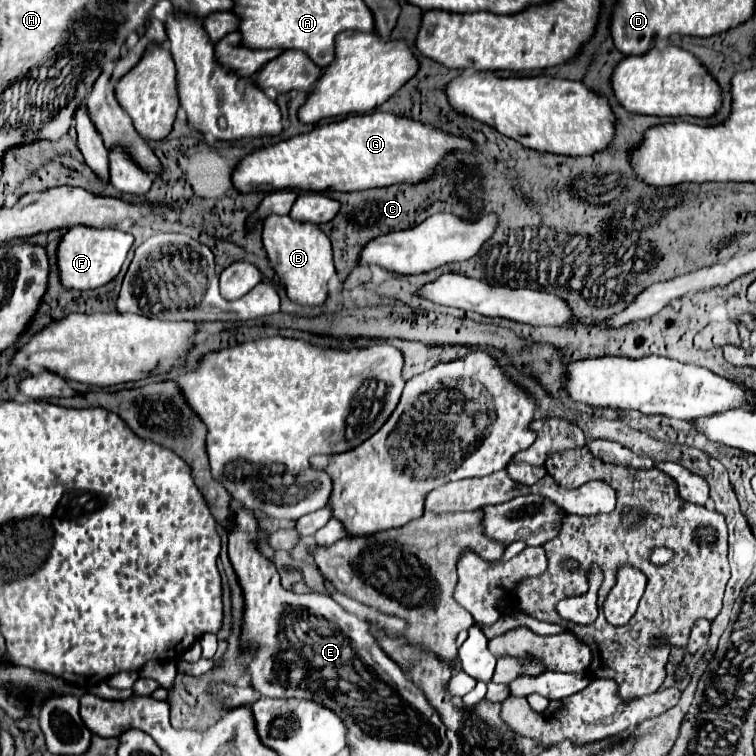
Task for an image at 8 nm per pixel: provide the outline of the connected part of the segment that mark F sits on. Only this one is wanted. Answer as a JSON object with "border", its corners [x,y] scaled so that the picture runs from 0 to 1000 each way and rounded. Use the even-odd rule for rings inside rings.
{"border":[[[119,299],[90,302],[90,307],[79,315],[74,328],[74,352],[79,376],[90,384],[124,384],[143,376],[159,360],[159,352],[164,349],[172,325],[175,312],[153,302],[146,304]]]}

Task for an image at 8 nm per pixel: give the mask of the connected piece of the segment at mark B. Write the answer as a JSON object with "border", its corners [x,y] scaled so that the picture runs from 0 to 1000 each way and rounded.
{"border":[[[354,286],[349,294],[347,317],[381,394],[394,405],[426,405],[437,389],[434,370],[444,362],[434,312],[410,294],[389,294],[384,286]]]}

